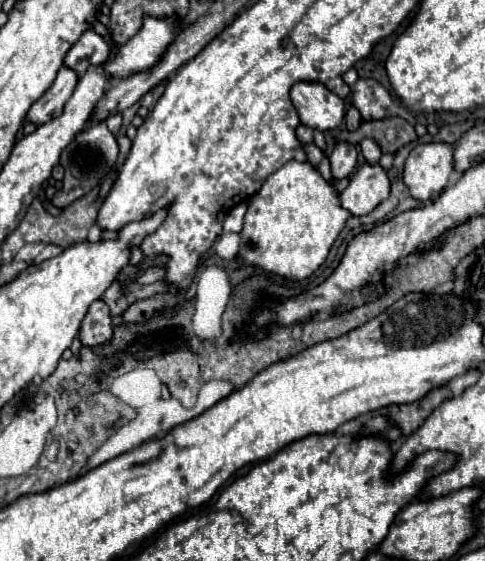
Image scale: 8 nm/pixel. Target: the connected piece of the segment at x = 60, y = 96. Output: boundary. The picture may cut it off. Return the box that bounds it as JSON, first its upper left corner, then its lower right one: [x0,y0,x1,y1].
[26,66,78,126]

